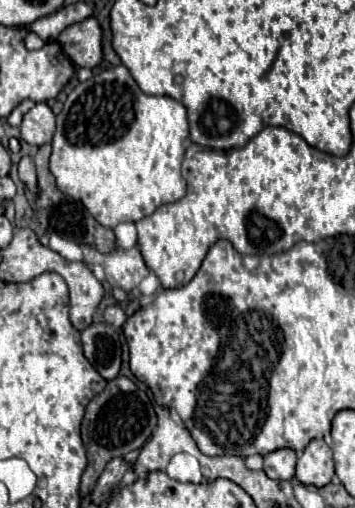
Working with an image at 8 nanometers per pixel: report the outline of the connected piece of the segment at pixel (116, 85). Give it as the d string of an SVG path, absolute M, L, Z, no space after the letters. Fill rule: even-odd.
M117 65L69 93L57 115L49 169L61 193L81 201L101 225L113 229L125 221L141 221L159 205L185 195L181 161L187 137L185 105L173 97L143 93L131 73Z

